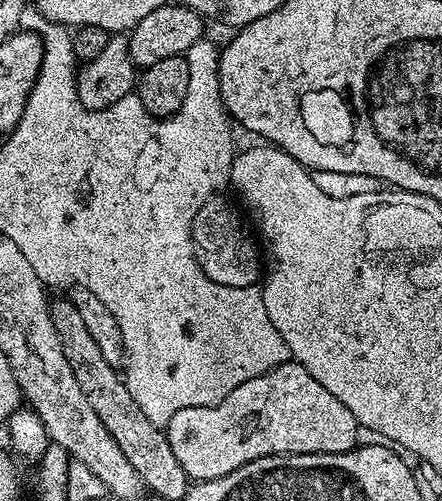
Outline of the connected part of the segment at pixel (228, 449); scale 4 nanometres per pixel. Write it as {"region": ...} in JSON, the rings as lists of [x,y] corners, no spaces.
{"region":[[[292,361],[239,385],[210,407],[179,409],[164,428],[175,461],[193,481],[218,479],[268,455],[330,455],[357,446],[356,417]]]}

